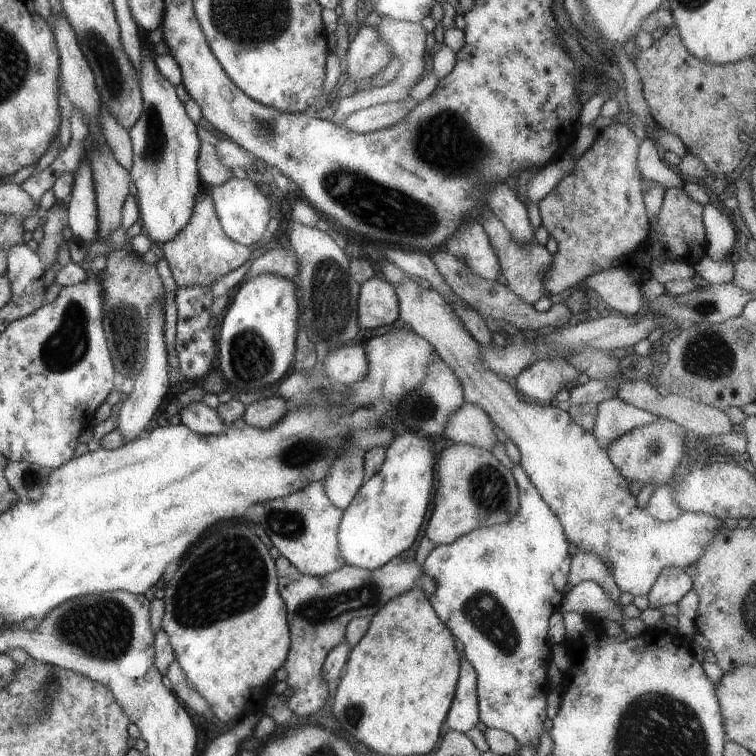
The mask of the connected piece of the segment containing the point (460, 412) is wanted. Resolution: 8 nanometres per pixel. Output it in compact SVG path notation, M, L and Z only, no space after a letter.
M465 402L450 415L444 435L452 442L490 451L499 442L494 426L492 419L481 406Z

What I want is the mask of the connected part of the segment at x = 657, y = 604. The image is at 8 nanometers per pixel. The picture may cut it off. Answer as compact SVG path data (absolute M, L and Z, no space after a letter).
M666 567L648 592L649 607L660 609L666 604L676 604L690 590L693 578L676 567Z

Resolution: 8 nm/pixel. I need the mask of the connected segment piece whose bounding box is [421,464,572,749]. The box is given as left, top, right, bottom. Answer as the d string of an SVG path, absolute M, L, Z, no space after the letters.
M521 465L512 468L519 488L519 508L509 521L471 530L454 542L435 545L421 568L433 578L435 592L428 596L436 614L446 624L477 674L479 720L488 729L509 732L520 747L534 747L546 733L546 704L550 684L548 666L553 661L548 641L548 620L558 610L566 592L571 560L558 515L542 500L534 483Z

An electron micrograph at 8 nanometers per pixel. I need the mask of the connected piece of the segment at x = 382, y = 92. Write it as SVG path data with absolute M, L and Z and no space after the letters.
M384 17L382 20L377 20L376 27L379 30L380 36L387 42L389 49L395 58L398 56L401 60L400 70L396 77L388 84L382 87L370 87L355 92L339 102L335 103L336 110L332 122L339 127L343 126L345 118L358 109L363 109L372 105L379 105L380 103L401 101L409 98L408 89L422 78L424 72L424 53L426 52L426 33L427 30L421 23L413 23L412 21L401 21L390 17Z

